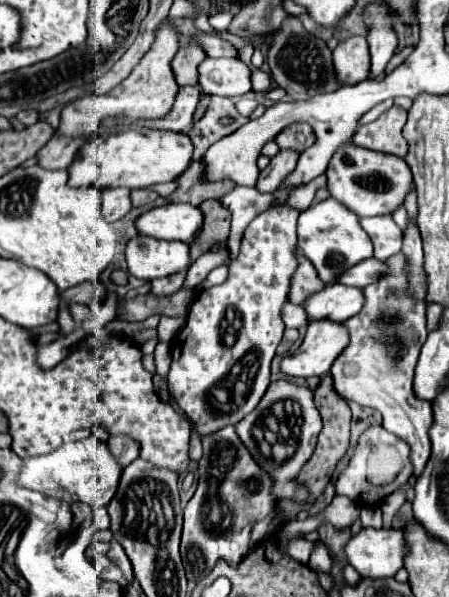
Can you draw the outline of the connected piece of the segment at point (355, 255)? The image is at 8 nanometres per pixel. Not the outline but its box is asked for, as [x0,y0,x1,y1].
[298,198,374,284]

